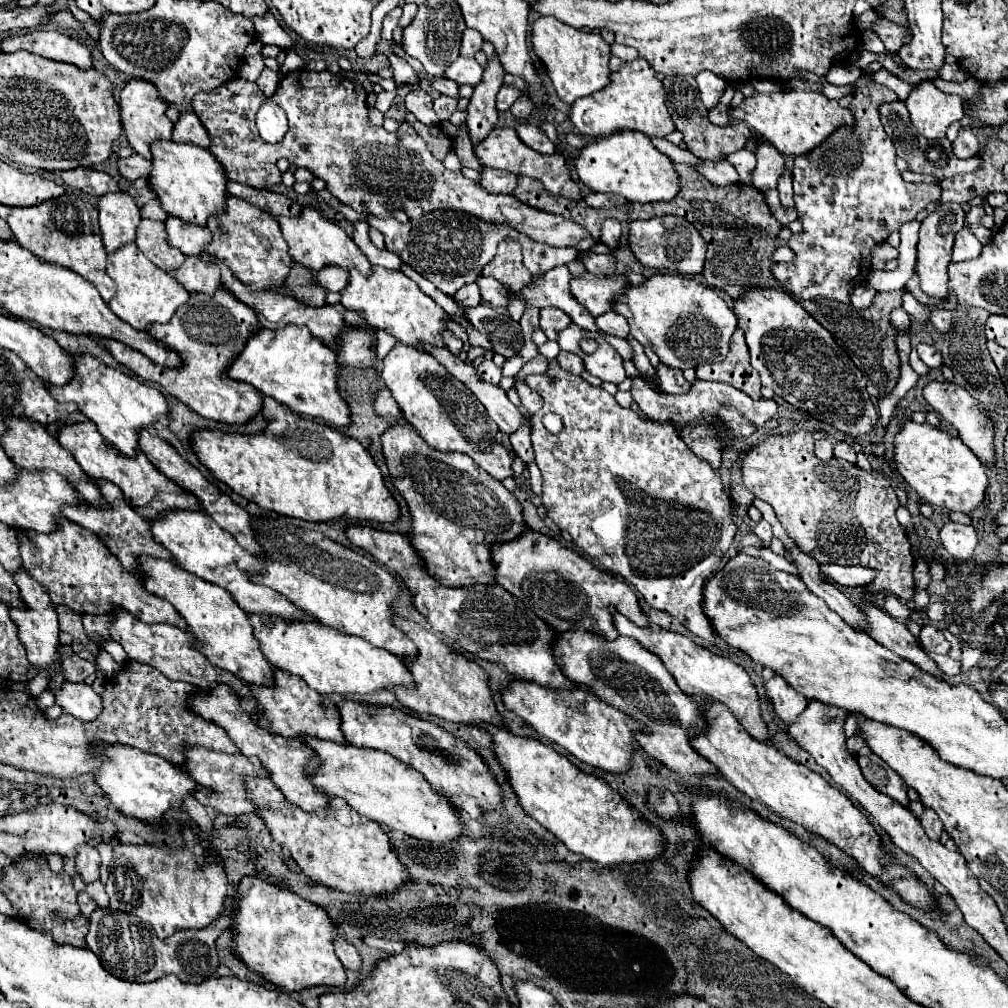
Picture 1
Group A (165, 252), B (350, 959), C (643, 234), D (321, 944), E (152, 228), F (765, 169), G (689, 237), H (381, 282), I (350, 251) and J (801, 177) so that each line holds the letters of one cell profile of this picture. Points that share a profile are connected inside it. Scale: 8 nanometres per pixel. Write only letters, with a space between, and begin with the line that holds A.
A E
B
C G
D
F
H
I
J

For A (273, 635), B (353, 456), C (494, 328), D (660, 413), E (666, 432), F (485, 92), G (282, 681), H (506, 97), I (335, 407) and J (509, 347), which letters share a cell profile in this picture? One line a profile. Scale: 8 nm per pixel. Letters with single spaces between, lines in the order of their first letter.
A
B
C J
D
E
F
G
H
I

